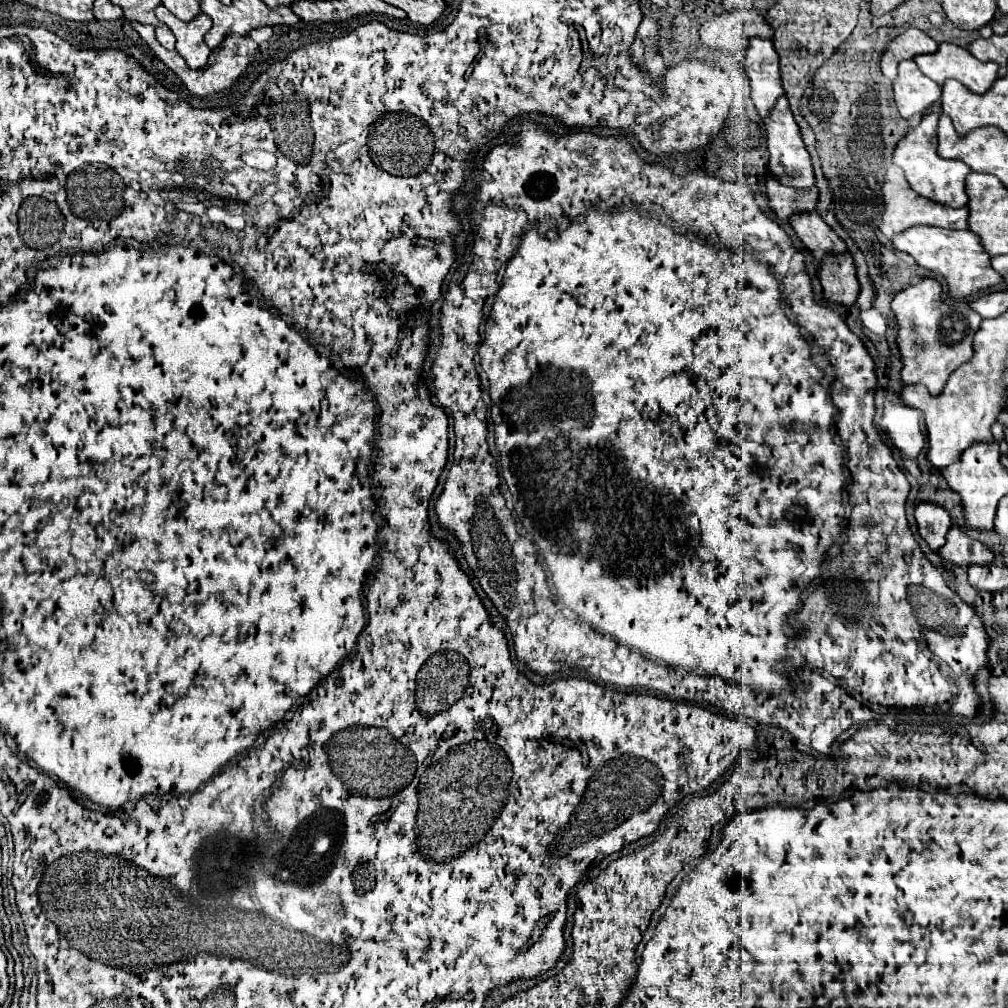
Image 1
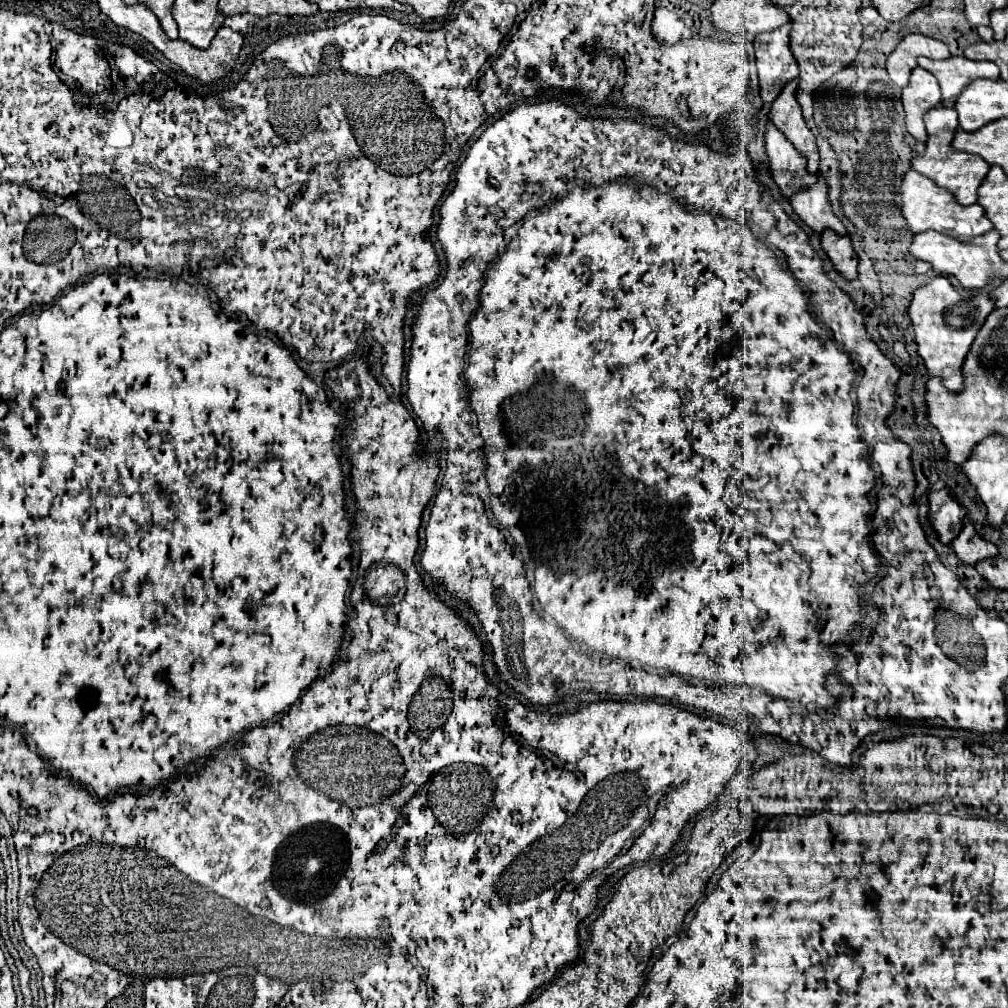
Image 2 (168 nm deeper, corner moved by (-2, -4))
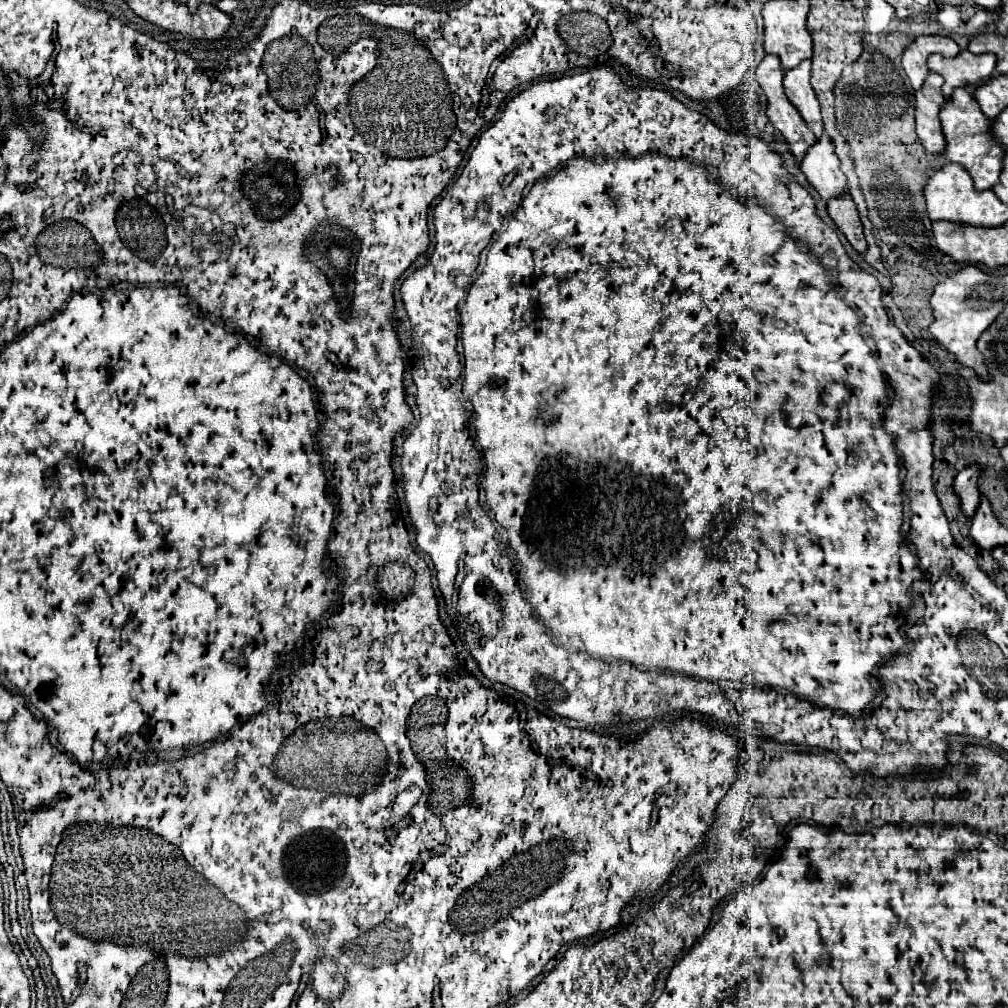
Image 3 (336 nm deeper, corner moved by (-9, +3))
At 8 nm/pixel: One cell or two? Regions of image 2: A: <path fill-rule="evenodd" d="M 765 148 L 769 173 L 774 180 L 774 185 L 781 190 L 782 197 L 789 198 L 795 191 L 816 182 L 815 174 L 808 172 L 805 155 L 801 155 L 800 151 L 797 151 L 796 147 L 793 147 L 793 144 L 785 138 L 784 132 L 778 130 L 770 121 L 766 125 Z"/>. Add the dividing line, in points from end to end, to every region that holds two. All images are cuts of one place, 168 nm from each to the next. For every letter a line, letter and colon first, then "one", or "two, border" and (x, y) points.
A: one

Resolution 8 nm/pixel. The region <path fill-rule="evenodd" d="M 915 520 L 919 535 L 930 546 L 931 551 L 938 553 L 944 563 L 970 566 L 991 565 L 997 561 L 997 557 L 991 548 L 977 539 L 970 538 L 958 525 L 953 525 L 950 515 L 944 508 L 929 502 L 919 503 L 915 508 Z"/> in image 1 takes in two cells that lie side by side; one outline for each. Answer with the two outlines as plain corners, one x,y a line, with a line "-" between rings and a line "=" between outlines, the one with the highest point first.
929,502
919,503
915,508
917,531
922,539
937,552
945,544
946,535
953,526
950,515
944,508
=
958,525
951,526
946,535
945,544
937,551
944,563
957,565
991,565
997,561
991,548
972,539

